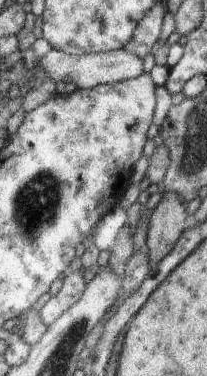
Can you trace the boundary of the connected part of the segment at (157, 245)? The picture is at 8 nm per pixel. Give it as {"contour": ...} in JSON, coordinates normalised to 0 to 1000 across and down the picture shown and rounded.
{"contour":[[[797,508],[758,551],[734,559],[710,617],[715,689],[734,702],[807,684],[860,630],[899,609],[899,561],[850,513]]]}

